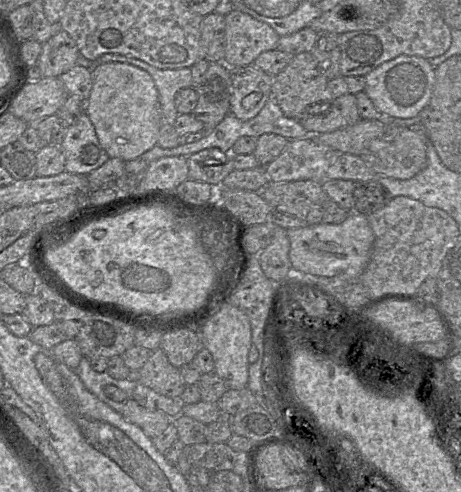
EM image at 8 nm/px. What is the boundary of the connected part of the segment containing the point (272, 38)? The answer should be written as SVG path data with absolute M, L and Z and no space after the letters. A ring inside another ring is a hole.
M233 9L225 22L224 63L230 68L251 65L261 53L278 47L280 35L247 13Z

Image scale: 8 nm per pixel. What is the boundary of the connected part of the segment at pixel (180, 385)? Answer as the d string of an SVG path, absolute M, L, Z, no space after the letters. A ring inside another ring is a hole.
M161 348L152 350L140 371L140 383L169 396L179 397L185 389L180 369L170 363Z

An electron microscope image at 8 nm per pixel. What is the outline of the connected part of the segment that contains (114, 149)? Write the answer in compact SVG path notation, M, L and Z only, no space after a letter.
M122 62L93 63L92 83L85 113L110 158L127 162L140 158L157 145L160 130L159 92L148 72Z

